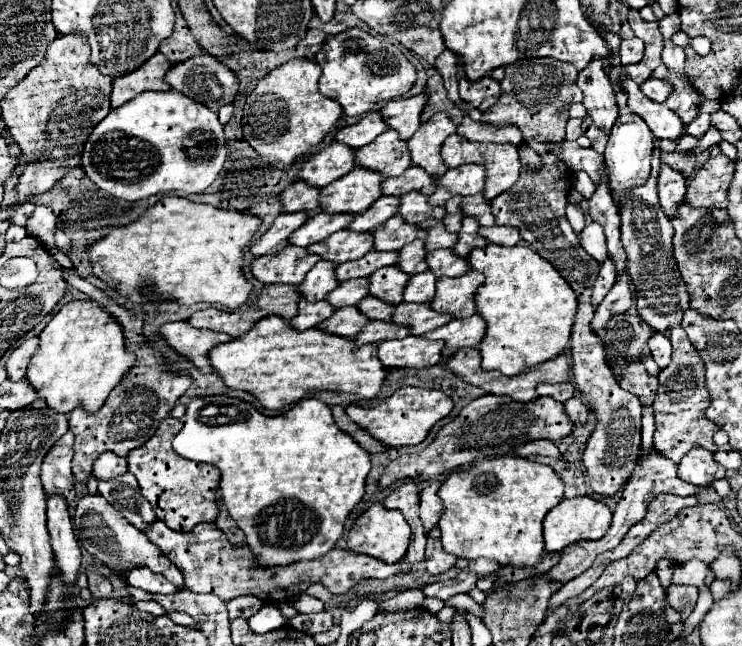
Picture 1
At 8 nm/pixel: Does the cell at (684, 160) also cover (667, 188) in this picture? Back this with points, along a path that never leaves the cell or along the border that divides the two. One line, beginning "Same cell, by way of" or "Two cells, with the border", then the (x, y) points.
Two cells, with the border (661, 162), (664, 162), (666, 163), (666, 165), (672, 167), (672, 169), (675, 169), (676, 171), (683, 173), (684, 177), (687, 178)

